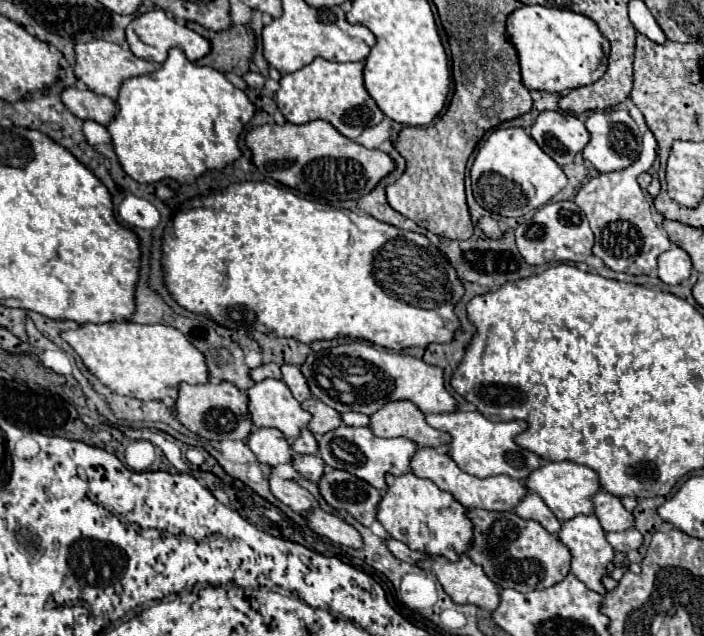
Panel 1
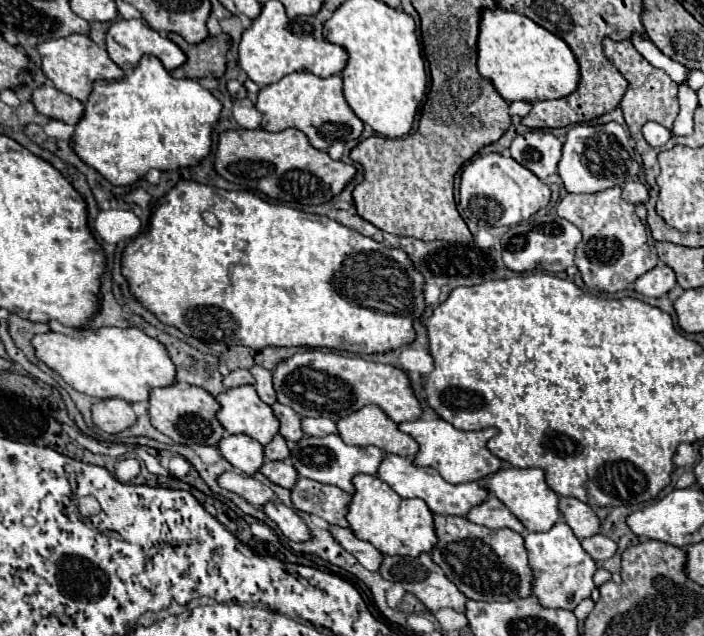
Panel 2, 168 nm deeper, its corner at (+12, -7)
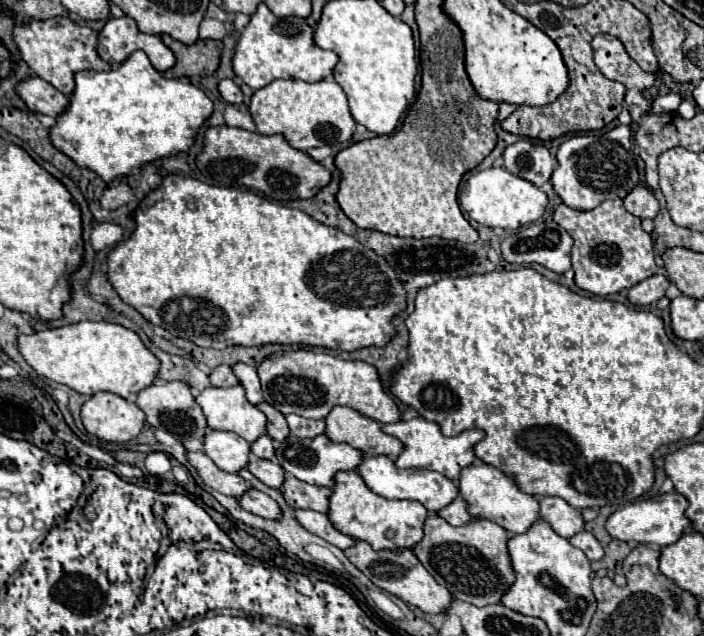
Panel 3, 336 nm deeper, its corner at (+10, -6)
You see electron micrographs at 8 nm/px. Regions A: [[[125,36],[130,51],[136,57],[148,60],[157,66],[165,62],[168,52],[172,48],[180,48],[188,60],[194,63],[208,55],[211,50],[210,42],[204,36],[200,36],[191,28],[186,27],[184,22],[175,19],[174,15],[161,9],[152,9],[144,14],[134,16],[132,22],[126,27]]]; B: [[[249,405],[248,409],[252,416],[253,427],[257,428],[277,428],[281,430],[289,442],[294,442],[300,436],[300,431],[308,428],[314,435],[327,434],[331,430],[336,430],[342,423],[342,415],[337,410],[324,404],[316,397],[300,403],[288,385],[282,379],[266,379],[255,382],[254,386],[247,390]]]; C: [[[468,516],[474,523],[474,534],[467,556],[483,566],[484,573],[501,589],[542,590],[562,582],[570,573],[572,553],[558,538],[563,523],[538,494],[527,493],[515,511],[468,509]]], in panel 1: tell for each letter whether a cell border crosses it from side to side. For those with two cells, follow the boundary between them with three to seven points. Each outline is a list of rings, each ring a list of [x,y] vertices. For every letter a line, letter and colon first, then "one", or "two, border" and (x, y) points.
A: one
B: two, border (301, 403), (311, 415), (306, 424), (307, 427)
C: two, border (514, 513), (517, 513), (524, 519), (534, 519), (551, 533), (557, 535)

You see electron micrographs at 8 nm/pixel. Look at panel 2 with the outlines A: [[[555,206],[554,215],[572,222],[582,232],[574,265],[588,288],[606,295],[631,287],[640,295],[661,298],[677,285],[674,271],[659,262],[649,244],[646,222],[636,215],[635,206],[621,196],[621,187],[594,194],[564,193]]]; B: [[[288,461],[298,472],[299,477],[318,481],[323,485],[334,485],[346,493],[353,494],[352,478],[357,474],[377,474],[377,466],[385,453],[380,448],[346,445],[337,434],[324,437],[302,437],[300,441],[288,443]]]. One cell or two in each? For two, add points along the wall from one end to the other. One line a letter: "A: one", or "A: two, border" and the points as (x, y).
A: two, border (659, 263), (644, 272), (632, 284), (632, 287)
B: one

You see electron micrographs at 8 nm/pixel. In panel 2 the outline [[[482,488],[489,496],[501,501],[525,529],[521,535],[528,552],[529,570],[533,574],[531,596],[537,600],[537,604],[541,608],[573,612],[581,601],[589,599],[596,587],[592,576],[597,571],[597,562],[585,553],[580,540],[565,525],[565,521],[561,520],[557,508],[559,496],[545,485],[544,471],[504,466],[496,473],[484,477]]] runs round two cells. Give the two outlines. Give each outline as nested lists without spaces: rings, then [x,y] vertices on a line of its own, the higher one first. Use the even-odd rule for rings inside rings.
[[[504,466],[496,473],[484,477],[482,488],[489,493],[489,496],[501,501],[516,520],[521,521],[525,532],[549,531],[556,521],[561,520],[561,514],[557,508],[559,496],[545,485],[542,469]]]
[[[559,520],[545,532],[524,532],[526,552],[528,552],[529,570],[532,575],[532,594],[541,608],[576,610],[576,606],[591,597],[594,585],[592,576],[597,571],[597,562],[585,553],[580,540],[572,529]]]

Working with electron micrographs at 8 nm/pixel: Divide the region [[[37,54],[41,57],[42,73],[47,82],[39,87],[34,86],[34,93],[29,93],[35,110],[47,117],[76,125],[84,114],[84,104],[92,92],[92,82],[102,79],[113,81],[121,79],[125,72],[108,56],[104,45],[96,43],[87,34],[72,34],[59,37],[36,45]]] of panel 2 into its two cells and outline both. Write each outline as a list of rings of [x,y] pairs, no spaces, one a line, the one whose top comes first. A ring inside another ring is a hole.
[[[72,34],[68,37],[59,37],[36,45],[37,54],[41,57],[42,73],[46,80],[54,84],[56,89],[66,93],[82,104],[92,92],[92,82],[102,79],[113,81],[121,79],[125,72],[120,69],[108,56],[104,45],[96,43],[87,34]]]
[[[49,81],[39,87],[34,86],[33,89],[34,93],[29,93],[30,100],[38,113],[72,126],[80,121],[81,114],[84,114],[84,104],[78,99],[62,93]]]

